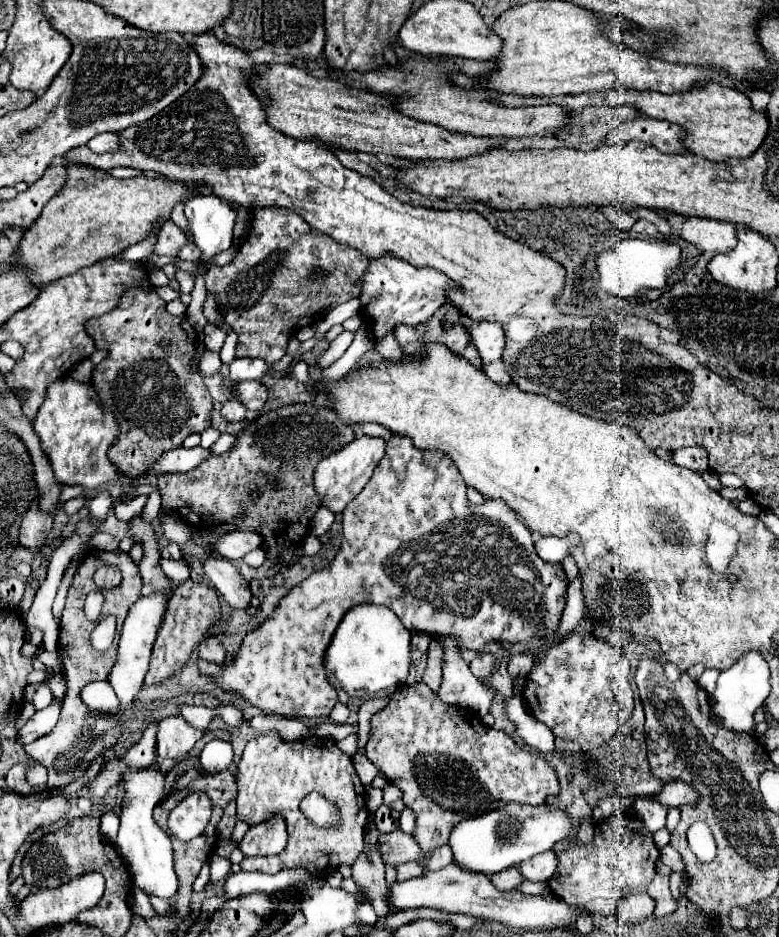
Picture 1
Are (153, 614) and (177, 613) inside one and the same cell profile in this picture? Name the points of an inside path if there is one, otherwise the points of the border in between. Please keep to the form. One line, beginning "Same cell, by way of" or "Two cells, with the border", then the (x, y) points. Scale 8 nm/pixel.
Two cells, with the border (144, 685), (143, 682), (149, 669), (154, 643), (157, 641), (159, 630), (163, 620), (165, 620), (172, 591)

